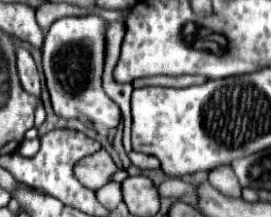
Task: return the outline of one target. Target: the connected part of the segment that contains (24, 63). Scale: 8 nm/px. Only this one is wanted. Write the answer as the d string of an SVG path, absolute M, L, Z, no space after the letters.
M17 46L17 70L19 70L19 78L21 78L21 86L33 94L39 96L41 92L41 80L39 80L39 72L35 66L35 60L31 58L27 48Z

